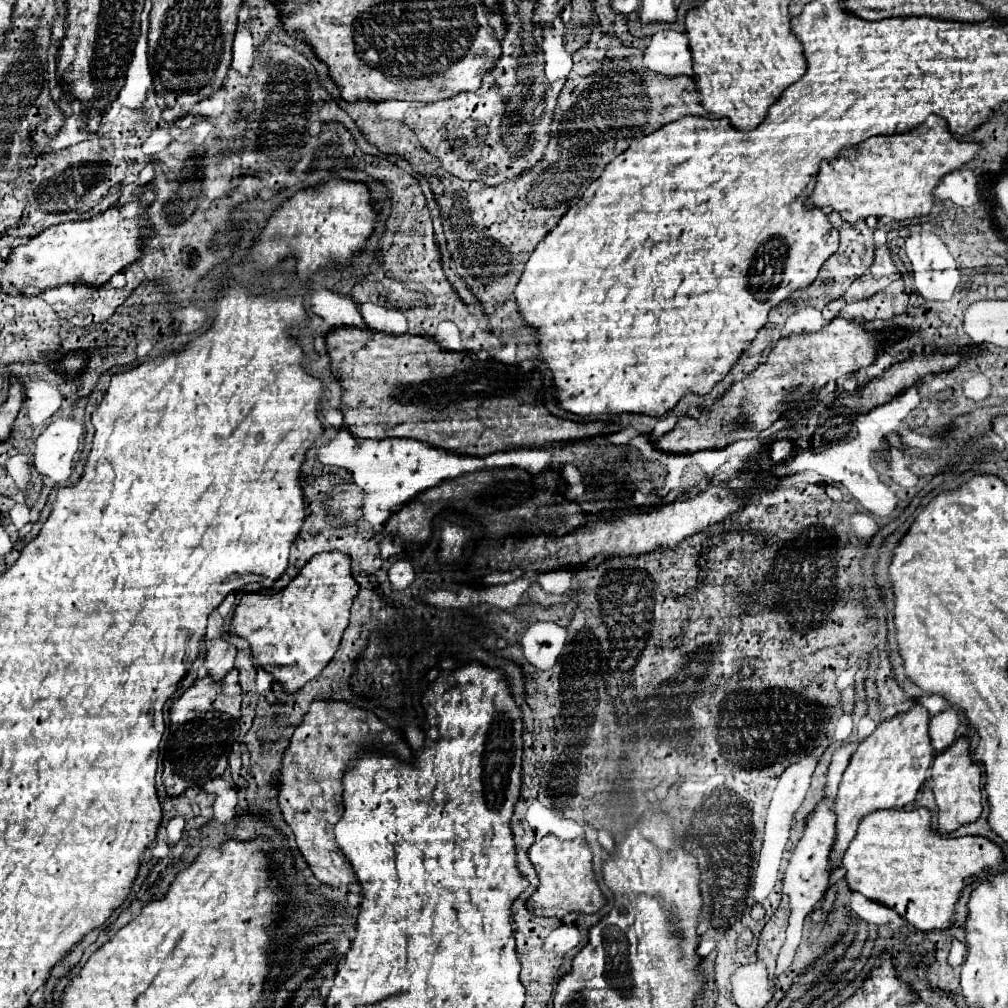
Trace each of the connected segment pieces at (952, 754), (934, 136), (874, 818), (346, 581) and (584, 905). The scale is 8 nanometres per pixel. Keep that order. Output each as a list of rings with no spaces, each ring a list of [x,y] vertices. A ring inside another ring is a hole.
[[[958,738],[950,748],[936,754],[930,770],[932,770],[932,792],[940,810],[936,830],[946,834],[966,822],[974,822],[982,814],[982,794],[980,794],[980,768],[970,760],[968,740]]]
[[[932,114],[910,132],[868,138],[832,162],[822,162],[808,204],[818,208],[830,206],[840,212],[846,222],[858,222],[868,216],[888,216],[892,220],[926,216],[936,204],[934,190],[942,176],[962,168],[978,152],[978,142],[956,140],[946,120]]]
[[[926,808],[916,810],[876,810],[862,818],[858,826],[858,834],[850,842],[848,850],[842,856],[842,866],[846,868],[846,882],[852,892],[860,892],[870,900],[878,900],[888,908],[894,908],[898,916],[902,916],[908,924],[912,924],[920,932],[944,930],[952,926],[954,904],[962,892],[962,888],[982,872],[988,870],[1004,870],[1002,850],[982,836],[960,836],[946,838],[938,832],[934,834],[930,828],[930,812]]]
[[[322,552],[316,554],[284,590],[276,594],[242,594],[230,632],[250,642],[256,666],[270,672],[288,692],[296,692],[318,676],[336,654],[356,594],[358,584],[350,572],[350,556],[342,552]]]
[[[548,834],[532,844],[532,848],[528,850],[528,858],[534,864],[540,878],[538,890],[528,900],[528,910],[532,914],[556,916],[556,918],[562,918],[562,914],[566,912],[594,914],[606,904],[606,898],[602,896],[594,878],[592,852],[582,838],[560,840]]]

